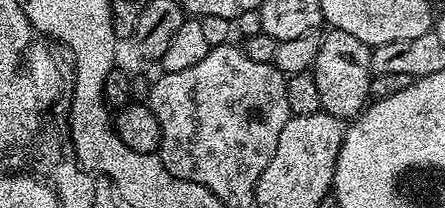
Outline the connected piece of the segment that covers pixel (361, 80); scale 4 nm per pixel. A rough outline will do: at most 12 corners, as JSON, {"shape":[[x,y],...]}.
{"shape":[[329,28],[310,70],[319,108],[362,113],[372,49]]}

